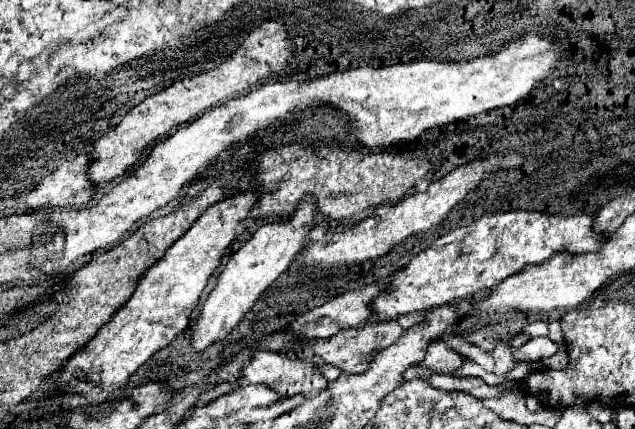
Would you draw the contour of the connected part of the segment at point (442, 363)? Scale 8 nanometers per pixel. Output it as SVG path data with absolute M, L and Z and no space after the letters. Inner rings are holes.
M432 340L432 342L428 342L424 360L418 362L416 366L428 368L432 372L442 372L446 376L456 376L456 372L464 364L468 364L468 358L464 358L458 352L452 352L442 340Z

